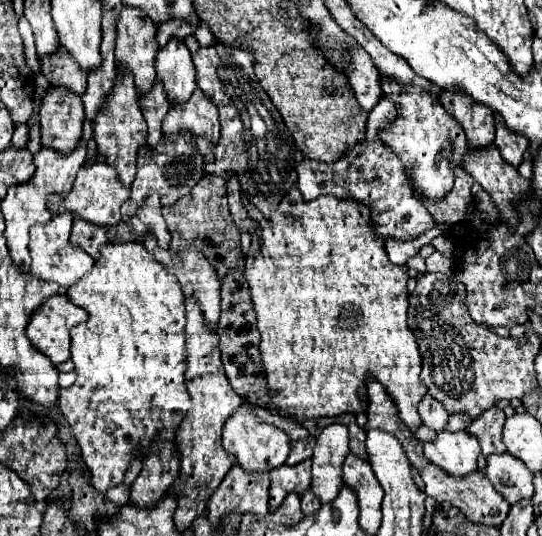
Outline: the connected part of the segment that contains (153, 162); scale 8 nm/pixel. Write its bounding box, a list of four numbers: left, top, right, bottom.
[121,133,203,221]

